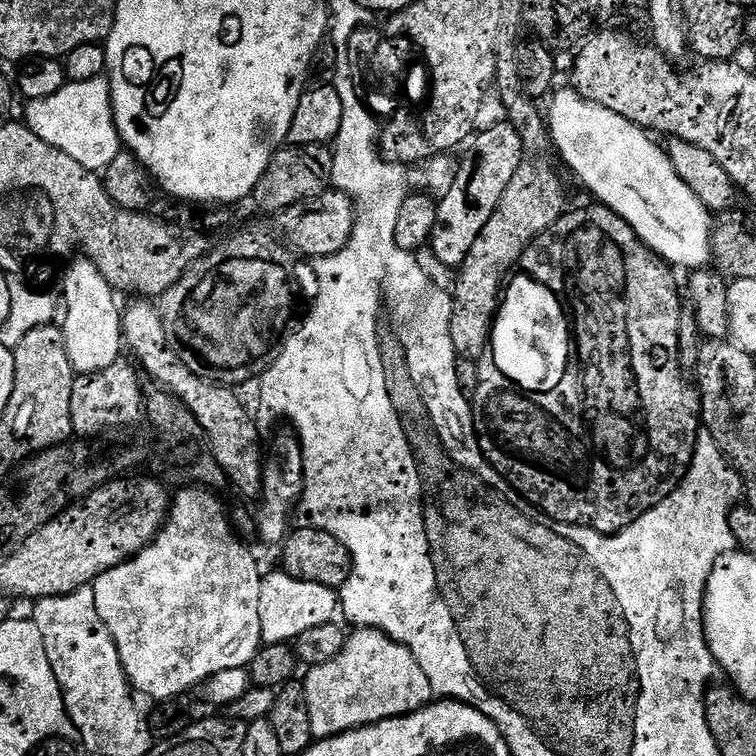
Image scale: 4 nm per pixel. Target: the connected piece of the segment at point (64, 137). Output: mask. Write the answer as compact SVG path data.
M107 75L98 78L90 78L90 82L69 82L58 90L58 94L50 94L50 98L38 98L37 100L27 101L23 105L24 117L23 123L42 142L54 146L54 150L62 150L62 154L70 154L74 162L82 162L90 171L100 174L122 150L122 141L118 130L116 129L116 119L112 113L112 83L109 82Z

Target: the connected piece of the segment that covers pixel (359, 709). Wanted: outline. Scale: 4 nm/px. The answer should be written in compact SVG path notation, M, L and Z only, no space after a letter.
M356 628L349 631L342 650L338 650L338 654L330 658L330 662L309 667L306 673L308 677L303 677L302 683L306 690L306 706L310 706L312 735L316 740L328 740L332 736L350 732L353 728L417 712L434 700L430 678L422 674L422 666L418 666L411 650L405 644L391 640L377 628Z

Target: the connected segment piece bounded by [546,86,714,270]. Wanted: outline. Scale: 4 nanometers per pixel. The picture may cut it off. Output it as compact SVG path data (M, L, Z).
M566 86L560 93L558 92L551 97L553 100L548 112L546 108L546 125L551 143L555 150L557 148L560 151L561 158L568 163L569 170L600 199L597 201L603 207L617 212L636 232L636 237L660 259L677 269L695 270L707 267L713 257L711 246L713 213L694 194L694 190L690 190L690 186L682 182L678 170L674 170L667 151L663 147L659 148L652 141L655 139L645 129L628 121L621 114L616 114L614 110L582 99L572 86Z

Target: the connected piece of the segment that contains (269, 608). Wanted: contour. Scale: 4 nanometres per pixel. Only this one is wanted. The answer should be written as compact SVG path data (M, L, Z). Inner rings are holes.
M276 570L261 579L256 609L261 641L264 644L286 644L294 642L306 630L333 623L338 616L338 592L335 588L318 586L318 582L300 581L283 570Z

